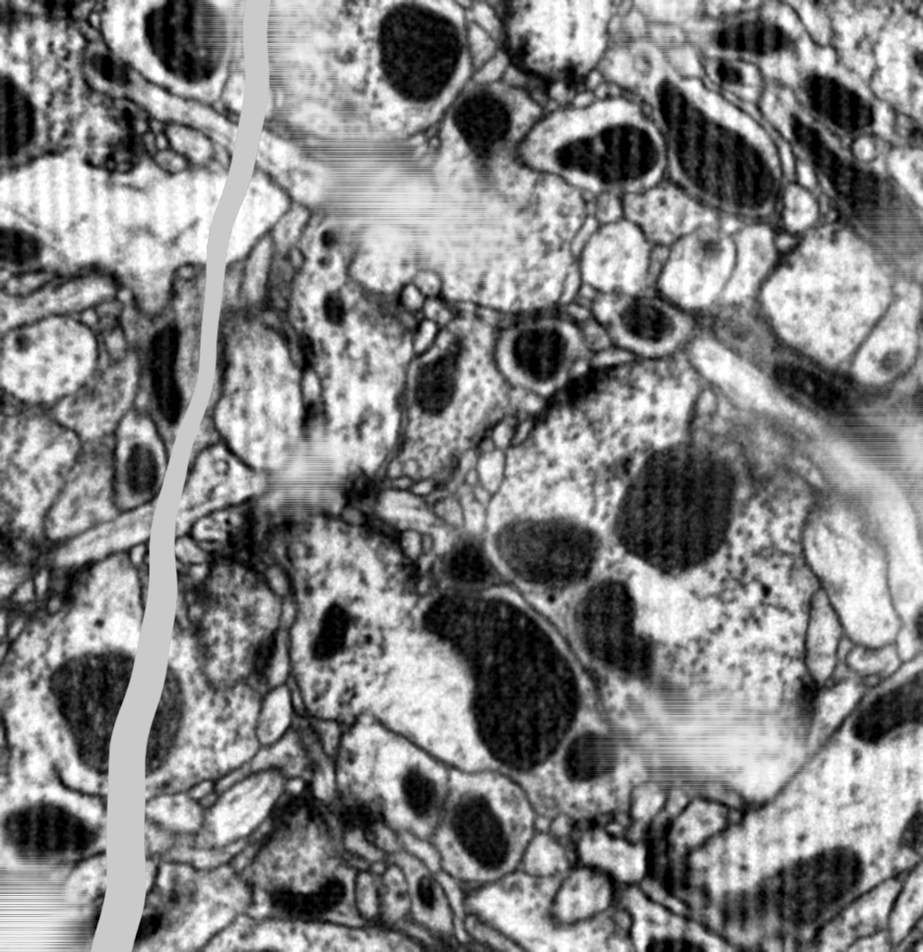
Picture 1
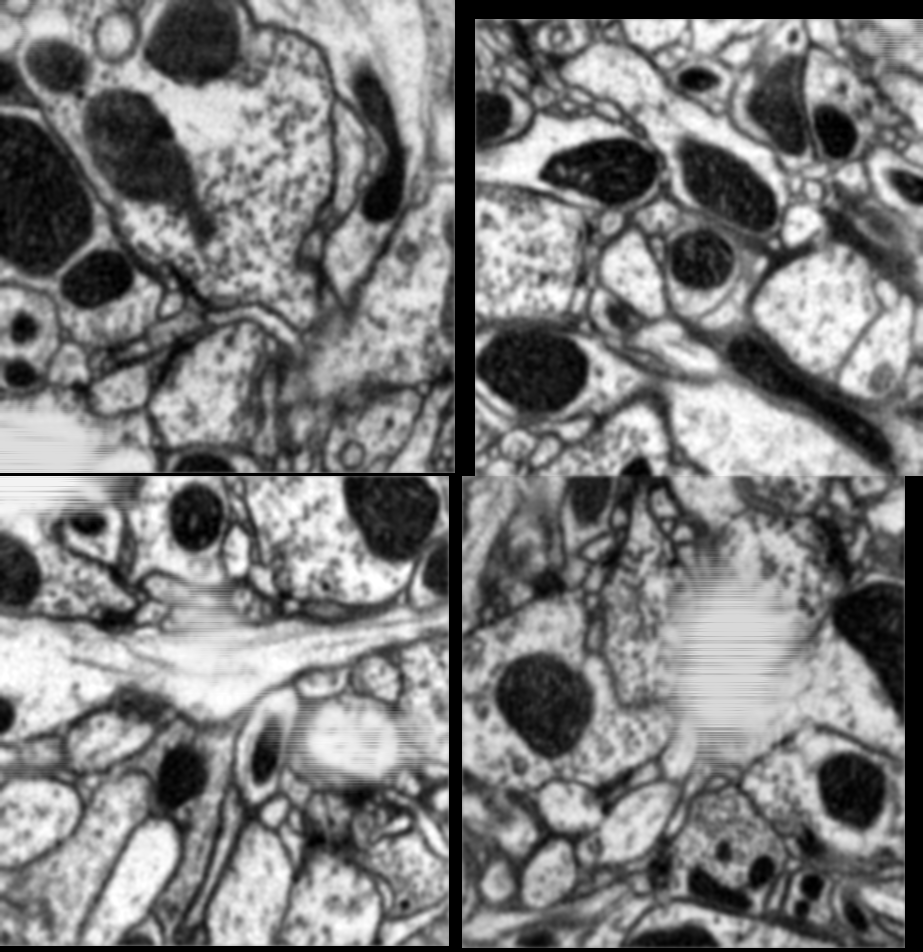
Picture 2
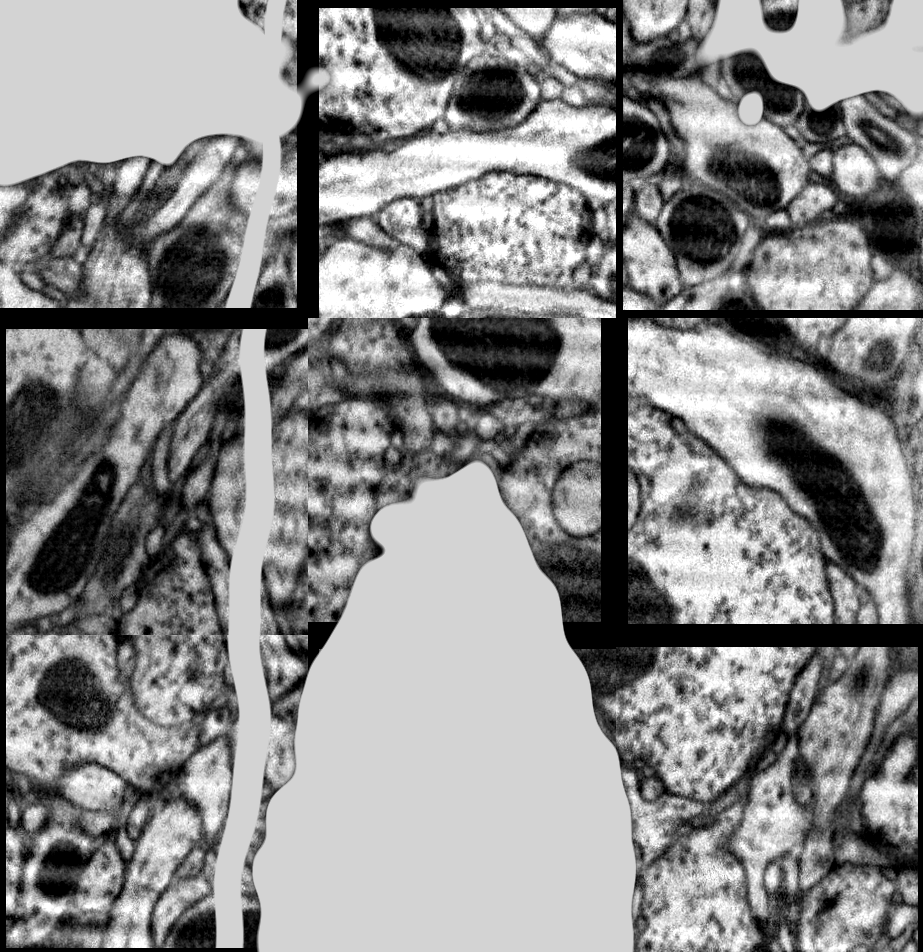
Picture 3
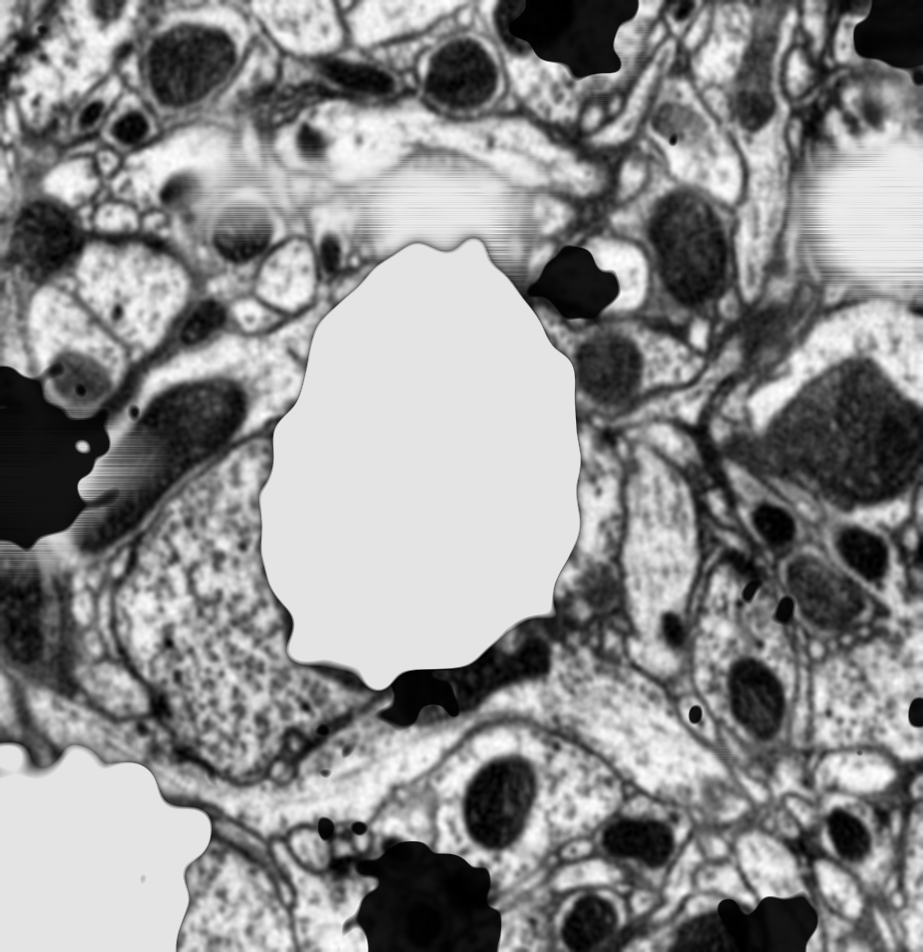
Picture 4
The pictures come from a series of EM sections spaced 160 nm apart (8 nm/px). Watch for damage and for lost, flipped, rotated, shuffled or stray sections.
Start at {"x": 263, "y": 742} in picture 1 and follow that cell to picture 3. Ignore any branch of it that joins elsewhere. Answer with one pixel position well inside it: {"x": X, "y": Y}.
{"x": 207, "y": 778}

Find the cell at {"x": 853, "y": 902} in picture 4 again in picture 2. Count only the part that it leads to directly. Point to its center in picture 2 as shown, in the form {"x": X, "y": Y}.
{"x": 548, "y": 877}

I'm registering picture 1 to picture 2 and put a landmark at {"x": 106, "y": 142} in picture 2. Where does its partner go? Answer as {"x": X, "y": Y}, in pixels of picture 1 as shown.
{"x": 580, "y": 623}

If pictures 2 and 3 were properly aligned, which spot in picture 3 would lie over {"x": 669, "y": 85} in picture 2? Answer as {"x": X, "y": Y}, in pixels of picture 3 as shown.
{"x": 676, "y": 60}

